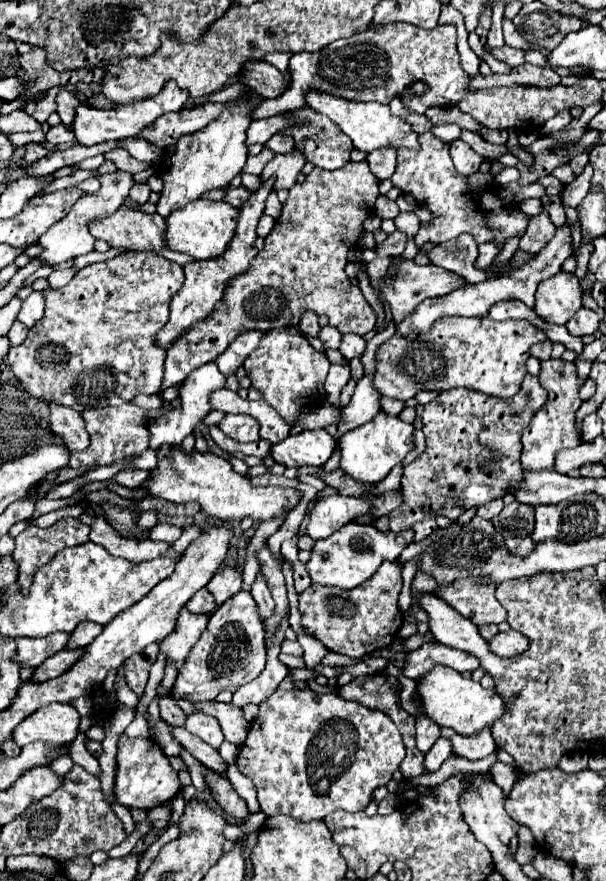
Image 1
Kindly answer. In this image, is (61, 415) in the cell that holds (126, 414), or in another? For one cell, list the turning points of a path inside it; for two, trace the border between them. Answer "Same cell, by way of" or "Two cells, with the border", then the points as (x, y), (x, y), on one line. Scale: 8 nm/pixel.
Two cells, with the border (70, 453), (86, 451), (86, 448), (90, 447), (90, 435), (86, 430), (85, 420), (82, 418), (81, 413)

